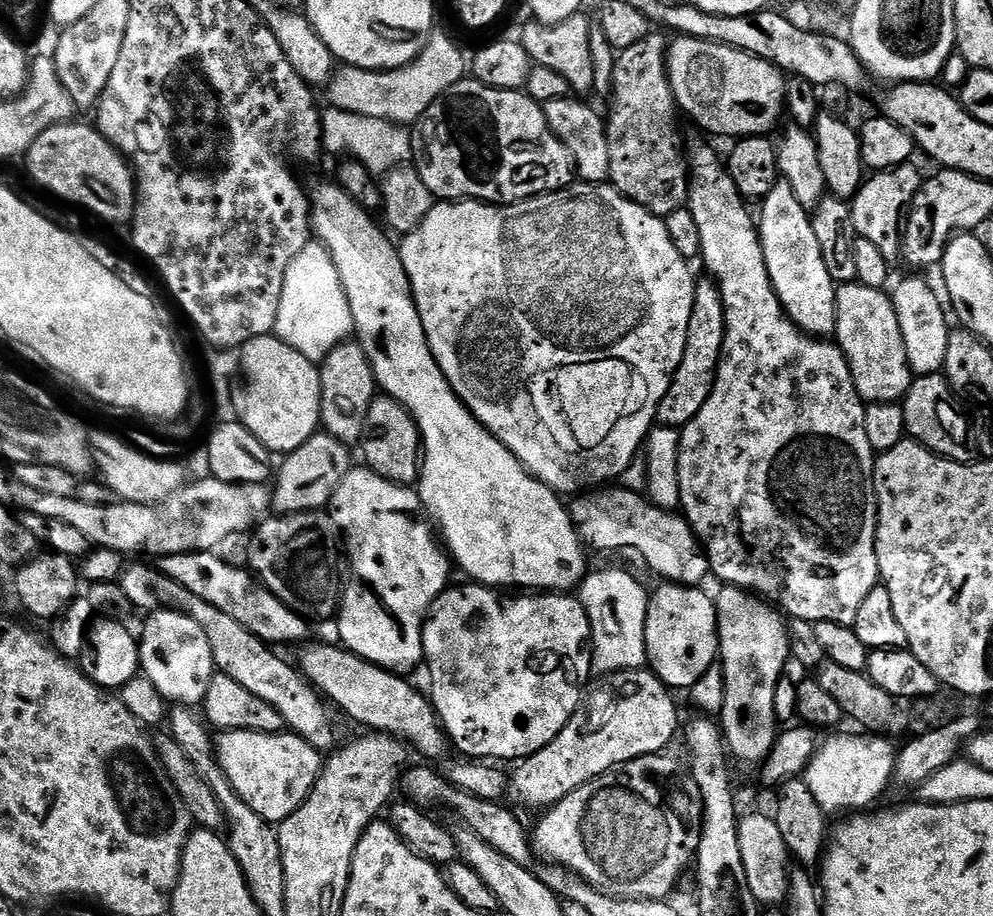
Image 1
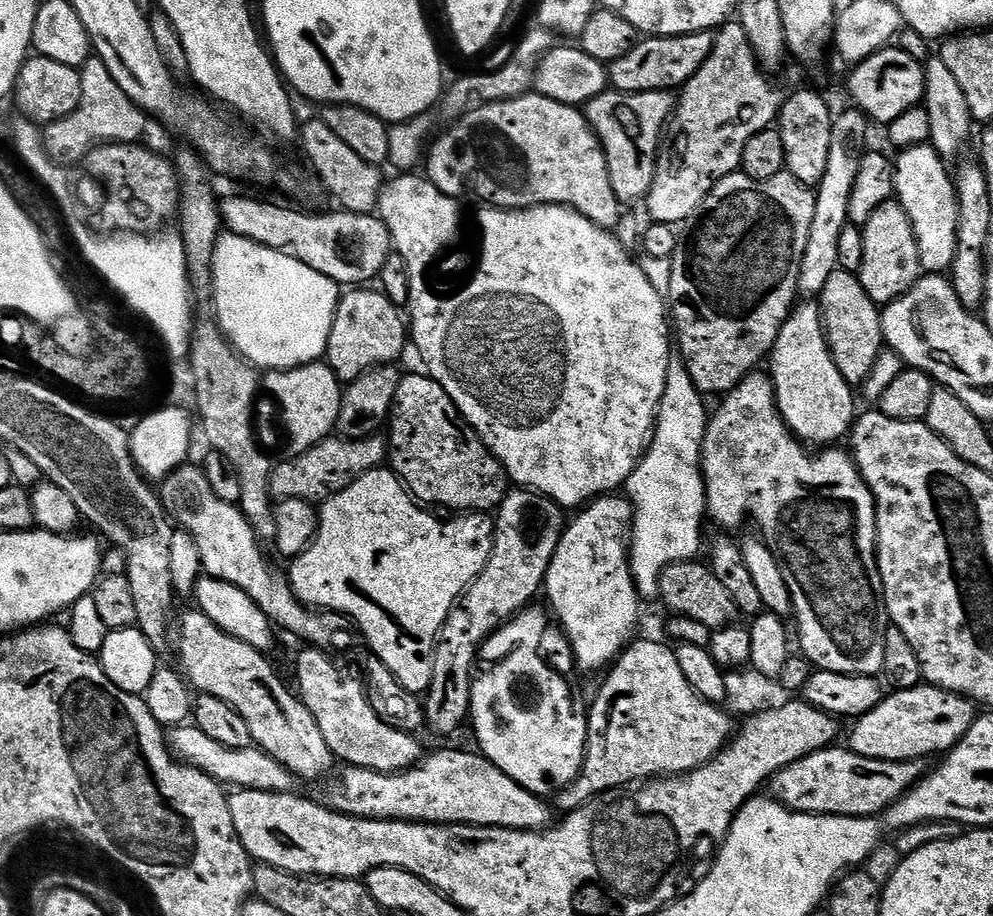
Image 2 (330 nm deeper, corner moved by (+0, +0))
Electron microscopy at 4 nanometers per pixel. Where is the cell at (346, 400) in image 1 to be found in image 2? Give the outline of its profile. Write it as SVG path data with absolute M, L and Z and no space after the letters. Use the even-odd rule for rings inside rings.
M356 286L341 295L334 322L330 326L326 363L342 382L351 382L372 368L392 366L410 344L410 328L401 309L386 298L383 290Z

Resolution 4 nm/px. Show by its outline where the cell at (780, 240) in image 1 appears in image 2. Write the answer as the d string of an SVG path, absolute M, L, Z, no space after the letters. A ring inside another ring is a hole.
M805 299L793 307L774 342L770 364L771 360L776 405L784 425L797 440L808 446L832 446L851 433L858 415L856 400L852 397L854 388L838 374L838 366L834 366L824 333L824 318L815 299Z

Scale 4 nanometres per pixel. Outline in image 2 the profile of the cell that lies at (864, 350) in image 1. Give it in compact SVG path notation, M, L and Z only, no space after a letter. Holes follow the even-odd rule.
M843 270L830 274L826 286L822 286L818 303L820 314L824 318L828 349L834 358L834 366L838 366L838 374L842 374L842 378L846 378L848 384L863 385L885 347L880 317L881 305L875 304L870 294L862 290L862 282L857 273Z

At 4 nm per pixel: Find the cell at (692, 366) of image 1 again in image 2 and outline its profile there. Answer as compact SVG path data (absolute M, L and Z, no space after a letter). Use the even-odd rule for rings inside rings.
M737 170L717 182L714 190L710 190L710 194L700 203L700 209L696 211L695 216L691 220L684 221L682 235L676 245L676 253L671 258L672 269L670 270L670 286L666 293L666 304L670 309L670 320L674 325L674 340L678 345L679 355L684 361L694 386L698 386L701 394L709 394L708 392L727 394L732 389L737 388L748 375L757 371L761 367L760 363L763 360L765 363L766 357L771 353L785 320L788 319L798 300L800 290L798 286L798 270L802 262L802 254L806 254L806 238L810 238L810 222L814 222L815 205L815 191L802 182L798 182L792 176L781 174L769 180L755 180L744 172Z

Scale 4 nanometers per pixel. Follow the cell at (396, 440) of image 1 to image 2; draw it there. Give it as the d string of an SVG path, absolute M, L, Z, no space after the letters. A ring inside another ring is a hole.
M427 374L401 375L398 394L394 394L392 413L388 415L386 439L386 460L391 471L399 476L405 488L421 505L441 504L444 508L453 508L453 513L456 514L488 514L499 508L510 491L508 473L500 465L500 459L481 442L480 436L464 421L450 394L446 394L441 384Z

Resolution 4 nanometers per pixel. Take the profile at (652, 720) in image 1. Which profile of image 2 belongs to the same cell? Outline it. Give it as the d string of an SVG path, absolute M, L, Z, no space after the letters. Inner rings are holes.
M638 640L629 643L616 657L592 709L586 712L588 741L584 765L578 778L554 797L555 807L560 807L561 813L578 810L611 788L694 770L713 760L733 735L729 713L706 702L692 689L678 667L675 651L656 640Z

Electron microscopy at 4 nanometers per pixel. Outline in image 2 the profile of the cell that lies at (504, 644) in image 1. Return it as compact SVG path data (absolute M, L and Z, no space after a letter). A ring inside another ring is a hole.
M529 606L513 616L479 648L478 671L472 677L470 728L472 724L472 732L480 743L480 755L494 762L502 774L514 778L518 786L536 796L552 798L571 784L574 778L578 778L582 770L584 747L588 741L588 721L581 713L580 716L576 713L576 704L572 701L567 682L540 657L540 643L544 640L544 627L549 617L543 607L536 607Z

